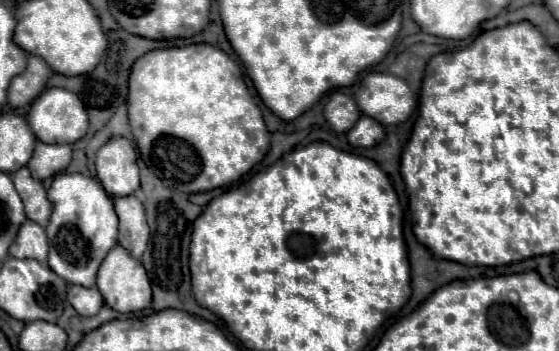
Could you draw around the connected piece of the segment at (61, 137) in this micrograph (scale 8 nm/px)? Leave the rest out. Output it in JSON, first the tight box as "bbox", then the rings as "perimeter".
{"bbox":[27,88,87,144],"perimeter":[[[49,88],[31,104],[27,122],[41,142],[73,144],[73,142],[81,140],[87,132],[87,110],[77,94],[73,94],[65,88]]]}

